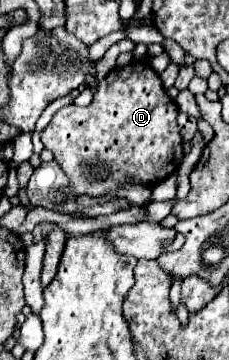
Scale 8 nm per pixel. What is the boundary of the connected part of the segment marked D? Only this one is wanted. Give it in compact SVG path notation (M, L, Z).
M133 62L109 70L87 108L75 104L61 108L41 132L41 142L55 154L77 196L105 196L125 182L155 186L177 172L185 156L175 100L167 96L159 74L149 64Z

